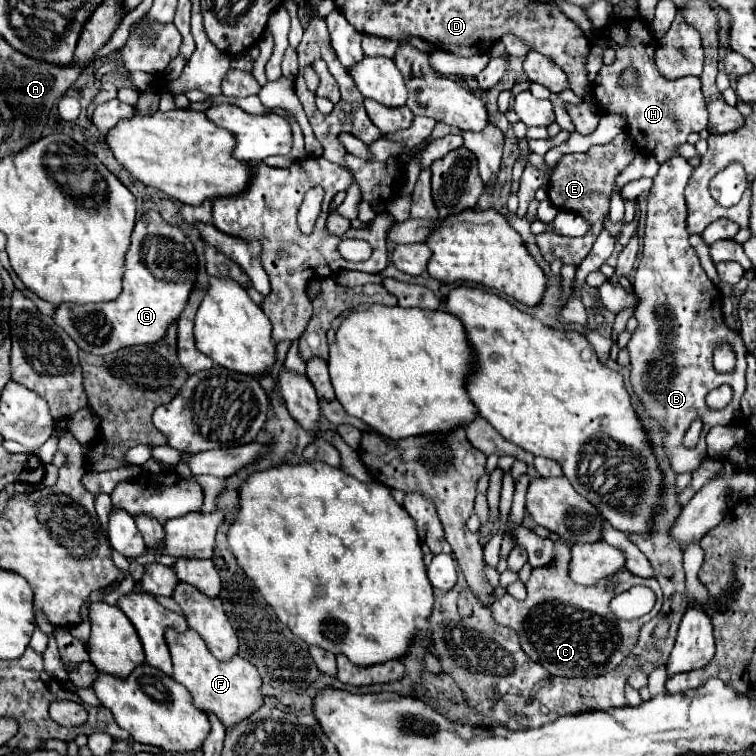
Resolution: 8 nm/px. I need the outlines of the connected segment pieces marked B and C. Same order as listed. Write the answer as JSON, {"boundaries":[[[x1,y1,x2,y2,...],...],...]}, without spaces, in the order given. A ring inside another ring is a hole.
{"boundaries":[[[672,156,660,164,660,170,654,176,652,188,648,192,648,214,646,214,646,230,644,230,644,240,642,240,642,258,640,258,640,266,638,266,636,278,634,278,634,292,640,298,640,304,638,304,636,314,634,314,638,318,638,328,632,334,632,340,628,342,632,388,634,388,636,396,640,398,644,410,650,416,654,416,666,428,666,440,668,440,666,448,668,448,668,454,672,460,672,468,678,474,692,472,698,468,700,458,706,456,706,434,712,426,732,422,732,414,736,408,740,408,740,398,742,398,744,388,746,388,744,374,746,374,746,354,748,354,748,350,742,342,742,336,724,324,724,316,720,310,722,294,708,280,706,272,700,266,700,260,698,260,694,248,688,244,690,234,688,234,688,230,684,230,684,218,686,218,684,188,688,184,692,170,694,168,684,158],[722,342,730,344,730,348,736,354,736,366,732,372,718,372,712,364,714,348],[722,384,732,386,732,392,734,392,732,402,722,410,712,410,704,398,710,390,714,390],[694,418,702,418,704,430,702,430,698,444,694,448,686,448,682,444,682,438,684,438,684,434,690,428,690,422]],[[556,540,556,566,552,570,532,570,532,576,526,582,528,598,526,600,496,600,492,604,492,616,502,626,516,630,522,650,534,660,540,662,554,676,598,676,614,670,622,660,634,650,640,628,652,620,662,608,662,590,656,580,636,578,628,570,600,580,596,586,580,586,568,576,568,564,572,560,570,546],[614,578,616,590,606,590,608,582],[636,584,648,586,656,594,656,606,650,614,636,620,616,618,608,604,614,594,620,594]]]}

